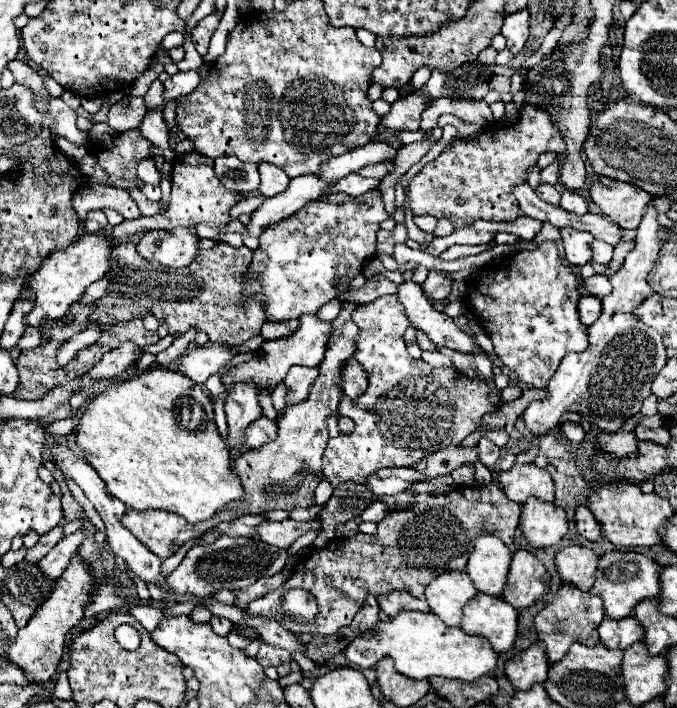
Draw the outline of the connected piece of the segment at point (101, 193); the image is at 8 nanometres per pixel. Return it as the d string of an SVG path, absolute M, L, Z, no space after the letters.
M85 182L75 192L73 208L75 208L77 218L79 218L79 232L77 232L75 240L85 234L85 218L91 210L113 208L127 220L141 216L137 202L129 196L129 192L119 190L119 188L111 188L111 186L105 186L105 184L95 184L95 182Z

